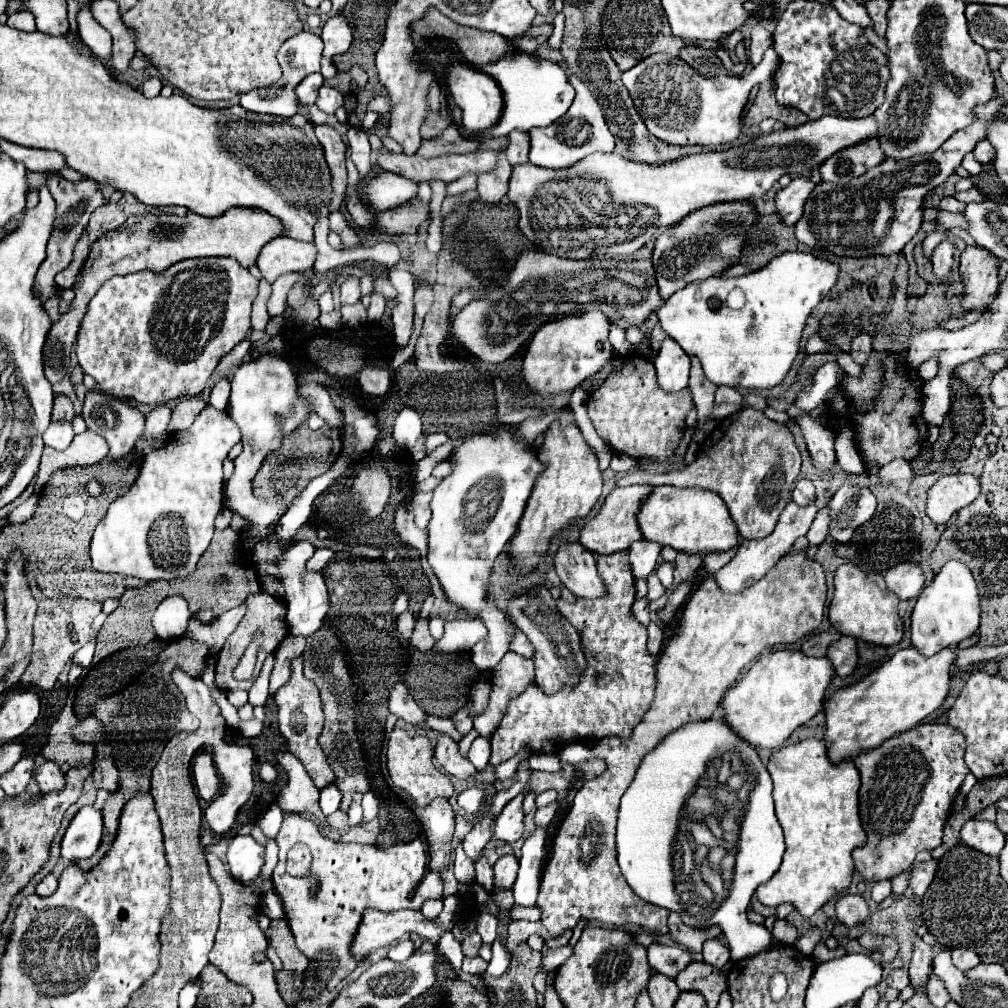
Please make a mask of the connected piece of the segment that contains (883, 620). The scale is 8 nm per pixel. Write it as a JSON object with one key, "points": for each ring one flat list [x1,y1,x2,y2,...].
{"points":[[840,565,834,575,834,599,828,611,830,623,842,633,874,645,894,645,902,639,902,619,898,615,898,597,886,589,884,577,876,571,864,573,856,565]]}

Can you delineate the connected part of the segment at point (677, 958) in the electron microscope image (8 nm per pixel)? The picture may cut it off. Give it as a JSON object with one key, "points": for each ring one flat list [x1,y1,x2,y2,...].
{"points":[[654,943,648,947,648,961,654,971,674,979,684,967,688,967,694,961,694,955,678,945,668,947,668,945]]}

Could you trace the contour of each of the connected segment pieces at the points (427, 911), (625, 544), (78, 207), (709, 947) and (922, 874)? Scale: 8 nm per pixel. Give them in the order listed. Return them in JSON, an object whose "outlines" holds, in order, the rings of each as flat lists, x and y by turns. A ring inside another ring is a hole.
{"outlines":[[[436,899,436,901,426,901,424,903,424,907,422,907,422,913,424,913,424,917,430,917,430,919,436,919,438,917,438,913,442,911,442,899]],[[630,485,630,487,616,487,604,501,600,513,590,519,584,529,580,531,580,543,590,549,592,553,600,553,600,555,610,555,616,551,626,551,634,541,642,541,644,535,638,527,636,515,640,513,640,505,644,503,646,495,652,493,654,487,650,485]],[[50,175,46,185,48,185,48,189,50,189,54,201,56,201,56,227,54,227,54,233,52,233,52,237,48,241,48,251,46,251,48,255,46,255,46,259,40,265,38,275,36,275,38,293,40,293,42,301,46,301,50,297,50,293,54,295,54,291,56,291,54,275,60,273,62,269,66,269,70,265,72,251,74,251,74,247,76,247,76,243,78,243,84,227,88,225,92,211,96,207,100,207,100,205,106,203,104,195,98,189,98,183,88,181,88,179,84,179,84,183,72,183,72,181,66,181,62,177,58,177,58,175]],[[708,939,708,941,704,943,702,955,704,955,704,961,706,961,708,965,718,967,718,969,722,969,722,967,728,963,728,959,730,959,728,947,726,947,724,943,720,943,718,939]],[[930,859,930,861,924,861,924,863,918,863,910,875,910,887,914,889,914,895,916,897,922,897,926,893,926,889,930,887,930,883,934,881,934,875,936,875,936,869,938,869,938,861,936,859]]]}

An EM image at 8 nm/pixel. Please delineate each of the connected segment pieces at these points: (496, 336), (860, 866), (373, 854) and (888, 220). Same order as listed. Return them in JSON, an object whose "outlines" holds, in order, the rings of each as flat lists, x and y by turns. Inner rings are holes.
{"outlines":[[[522,253,516,265,510,271,508,285,504,289,496,289,488,295,484,295,478,301,468,303,452,321,452,335,454,339,468,349,478,361,482,363,502,363,510,359,530,337,532,333,542,327,546,321,554,319,556,315,566,313,580,313,582,309,602,309,612,323,620,325,622,329,628,327,640,327,646,323,660,307,664,305,664,299,658,293,654,267,650,259,632,259,632,261,616,261,616,259,584,259,584,261,572,261,572,259,560,259,546,253]],[[924,723,906,733,894,735,884,741,884,745,876,749,862,751,854,757,854,765,860,771,862,787,860,787,860,817,862,825,868,833,868,843,864,847,854,849,854,865,856,871,870,883,892,879,906,871,914,857,920,851,932,851,942,843,942,831,946,819,950,815,950,807,956,801,958,789,968,775,968,767,964,763,966,737,950,727,940,723]],[[284,813,276,843,280,849,280,857,272,874,272,883,284,899,286,919,298,951,308,959,318,959,322,951,338,953,338,967,334,969,334,973,338,971,340,975,332,975,332,979,328,981,328,989,334,989,358,965,358,961,350,953,350,947,366,909,392,912,398,909,416,911,421,908,420,903,412,903,414,889,426,873,426,851,420,839,392,845,388,849,358,843,338,843,324,837,310,819,300,817,296,813],[296,843,308,845,314,857,312,873,304,879,286,873,284,856],[312,875,320,879,320,893,316,897,310,895]],[[974,121,970,129,950,137,944,149,938,149,930,155,912,157,912,163,884,159,878,167,868,169,862,177,852,179,846,185,816,185,810,201,806,203,804,215,796,225,796,239,812,249,846,257,900,253,904,245,920,231,924,195,930,189,946,183,946,179,962,163,964,155,972,153,976,143,986,139,986,135,986,123]]]}

